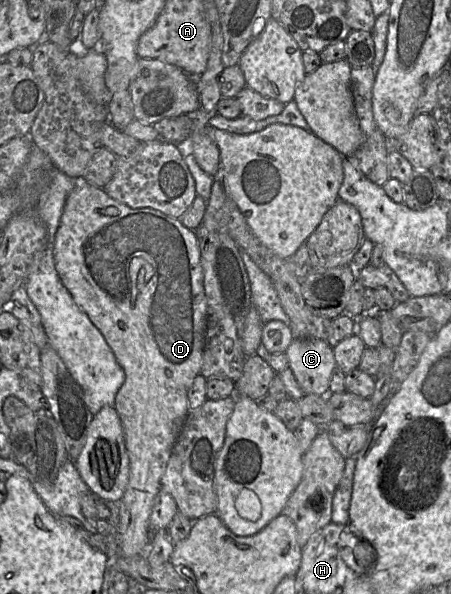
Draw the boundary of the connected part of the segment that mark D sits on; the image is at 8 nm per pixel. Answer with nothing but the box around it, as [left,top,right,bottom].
[53,180,207,557]

